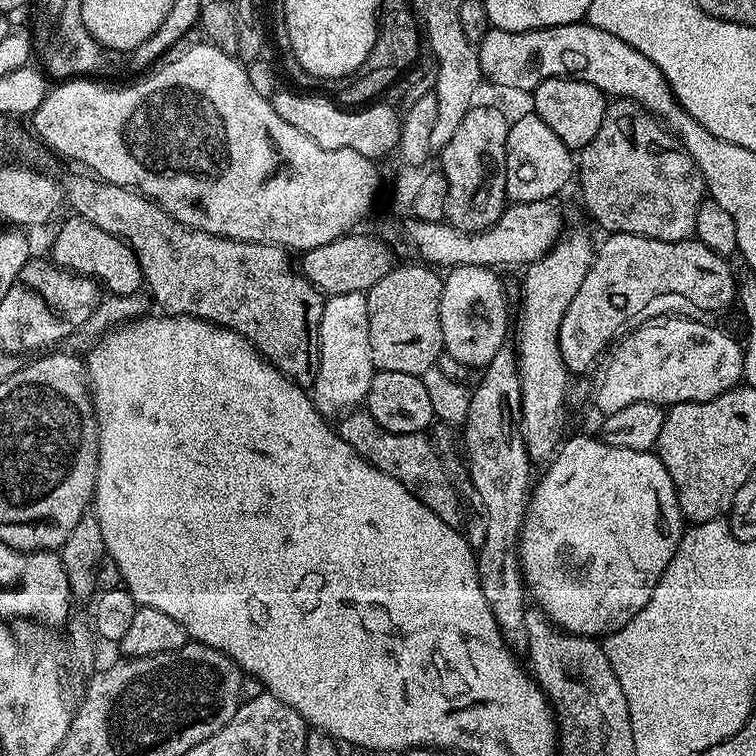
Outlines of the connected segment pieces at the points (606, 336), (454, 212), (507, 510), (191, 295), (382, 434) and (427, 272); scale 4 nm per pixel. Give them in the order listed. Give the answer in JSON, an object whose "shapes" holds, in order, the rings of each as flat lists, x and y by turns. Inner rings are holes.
{"shapes":[[[621,232,611,233,603,238,605,240,601,244,599,241,598,247,595,249,592,265,586,278,582,278,582,286,578,286,578,294,574,294,570,306,566,306,566,318,562,318,558,346,562,362,568,367,569,373,576,374,576,372,584,372,587,368,594,367,596,359,600,355,603,357,609,351,613,341,617,339,618,333,621,331,621,319,626,314,636,312,641,303,655,293,683,292,704,313,715,314,720,312,719,308,724,308,728,303,732,304,737,299,736,280,734,272,732,276,731,270,728,269,727,262,729,261,697,238,678,242,662,242,642,238,638,234,622,234]],[[474,106,462,118,458,130,454,130,454,138,439,149,439,171,446,178,446,210,444,220,460,232,484,232,504,213,508,195,506,194,506,138,508,137,509,117,504,117,496,108,480,108]],[[505,346,498,350,498,354,494,354,494,358,490,358,490,362,485,364,482,371,479,373,480,381,476,384,476,389,473,387,470,392,470,406,468,413,462,425,462,443,466,453,466,476,472,480,472,488,476,491,476,496,480,499,480,504,484,507,484,541,481,542,480,548,476,552,476,569,478,570,478,582,482,586,482,595,486,598,486,602,490,602,490,614,494,614,494,622,498,622,500,633,504,635,504,640,508,643,509,648,513,653,524,654,528,650,528,635,526,634,526,614,528,608,526,601,526,585,524,582,524,573,520,570,520,546,518,537,520,529,524,525,524,514,528,507,530,499,530,485,533,483,534,476,531,476,530,461,528,459,528,447,524,445,524,435,520,429,520,379,518,378,518,362,516,361,516,349,512,346]],[[80,174,84,176,72,176,68,181,63,181,64,198,67,207,72,207,71,211,75,215,80,216,86,222,90,222,94,226,98,226,98,230,104,230,106,234,110,234,114,238,123,241,131,248,133,255,136,256,137,262,144,275,144,284,146,288,152,291,152,296,161,304,163,311,170,316,193,316,195,320,206,320,210,324,218,324,221,328,228,328,237,335,243,337,268,361,272,367,288,379,296,381,301,386,310,386,316,380,316,371,320,365,320,355,318,354,318,330,320,329,320,319,322,318,322,310,324,309,325,297,320,291,314,287,304,275,288,261,289,253,278,247,276,244,255,244,254,242,238,242,237,240,222,239,221,236,206,234,202,230,194,230,187,228,185,224,179,224,170,214,166,214,158,205,146,196,135,192,133,188,123,188,117,184,109,184,98,178,93,178,88,174]],[[367,410,353,411,345,415,339,424,338,435,365,462,382,470,382,474,390,474,390,478,402,482,402,486,406,486,406,490,410,490,410,494,414,494,418,502,430,506,430,510,434,510,434,514,438,514,442,522,455,528,460,526,460,502,456,494,457,487,448,477,444,463,438,458,435,448,432,447,432,441,427,435,419,432,398,434,386,430,378,426,378,422,374,422,374,418]],[[423,262,404,264,401,268,392,266,383,278,372,288,369,288,366,295,368,298,368,321,370,322,370,354,372,355,373,369,382,372,397,372,398,374,414,374,423,377,426,370,437,367,442,353,444,352,444,339,442,338,442,322,440,321,440,299,442,298,442,286,444,281,441,273,435,267]]]}

